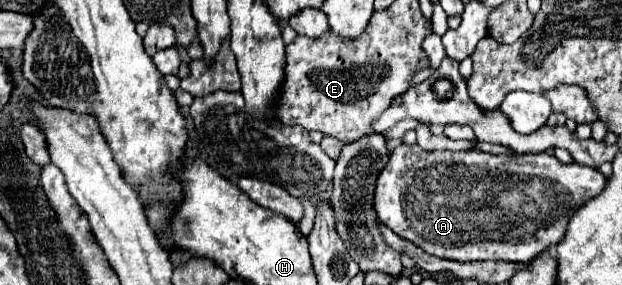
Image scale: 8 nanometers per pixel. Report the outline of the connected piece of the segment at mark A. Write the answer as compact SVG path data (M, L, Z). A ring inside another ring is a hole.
M400 144L388 156L384 170L378 174L374 190L374 210L378 220L392 232L420 246L426 254L456 262L504 260L530 262L552 246L560 244L570 216L588 200L606 188L602 172L578 162L562 164L552 154L494 156L480 150L426 152L416 144Z

